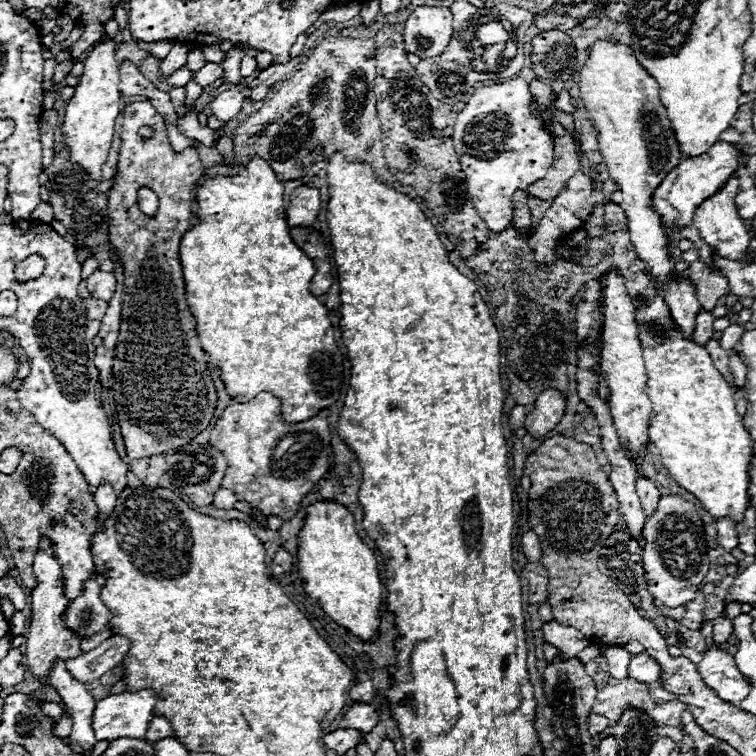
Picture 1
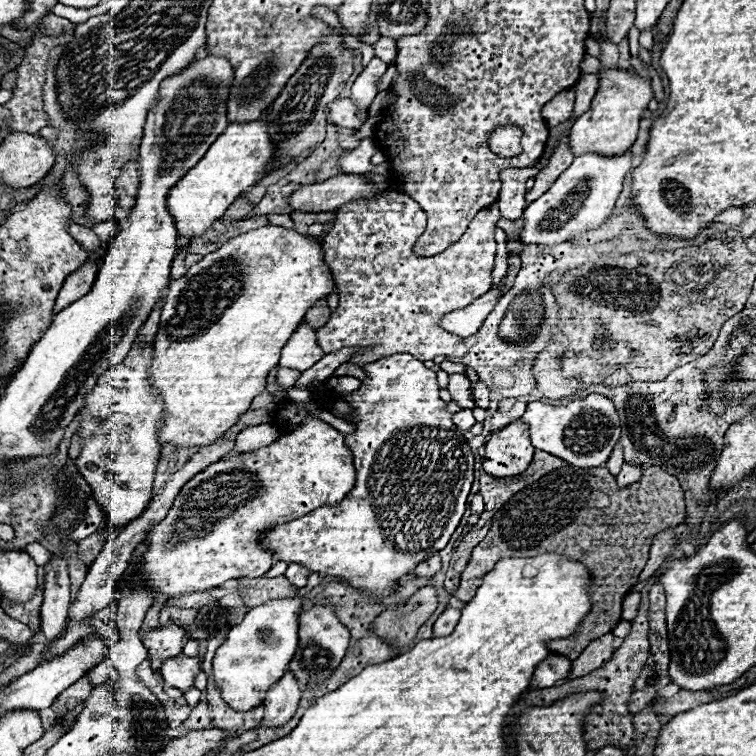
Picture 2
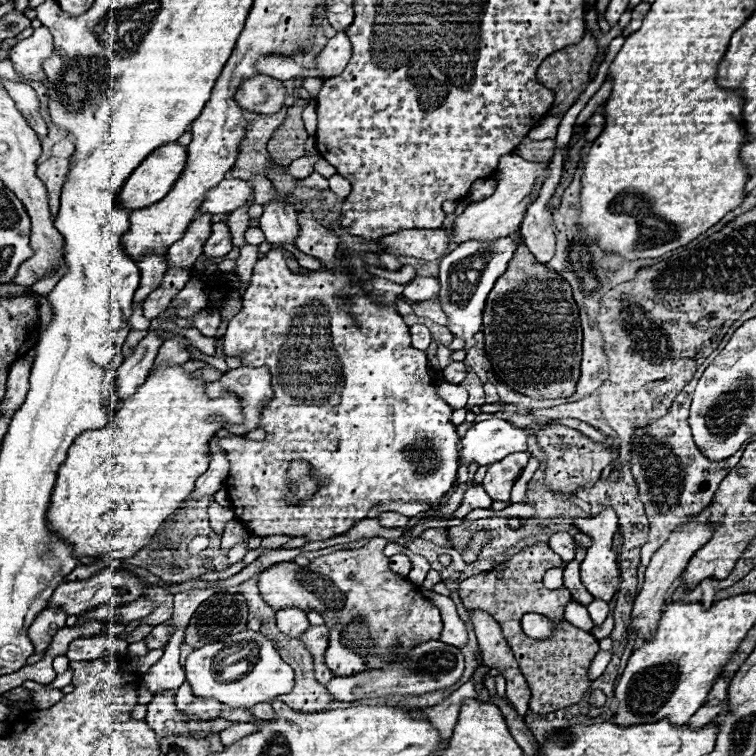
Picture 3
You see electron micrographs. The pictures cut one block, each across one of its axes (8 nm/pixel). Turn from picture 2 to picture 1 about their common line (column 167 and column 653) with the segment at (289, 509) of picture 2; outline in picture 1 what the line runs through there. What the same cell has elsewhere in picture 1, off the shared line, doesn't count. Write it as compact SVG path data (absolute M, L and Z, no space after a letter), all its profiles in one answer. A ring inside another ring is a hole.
M660 496L658 510L644 524L644 538L646 546L642 548L642 564L650 594L668 608L678 608L694 600L710 570L704 526L694 504L684 502L678 496Z

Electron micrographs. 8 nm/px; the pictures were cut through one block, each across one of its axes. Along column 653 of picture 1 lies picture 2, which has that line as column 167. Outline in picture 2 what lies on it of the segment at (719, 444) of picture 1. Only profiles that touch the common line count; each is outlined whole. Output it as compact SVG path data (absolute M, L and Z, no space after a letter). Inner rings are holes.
M270 224L228 240L216 252L206 254L182 278L170 282L150 368L150 384L158 388L168 406L164 428L158 434L162 444L174 442L180 448L204 446L224 436L238 422L238 416L250 408L254 396L264 390L268 372L278 364L280 350L306 312L318 300L328 298L334 288L332 270L324 264L322 244L296 230Z

